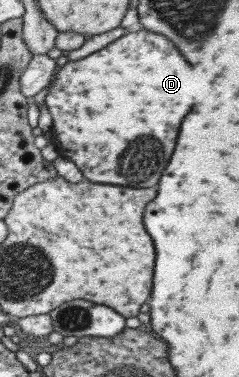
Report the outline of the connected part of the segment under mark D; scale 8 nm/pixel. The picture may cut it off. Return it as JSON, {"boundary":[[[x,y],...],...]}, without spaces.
{"boundary":[[[130,30],[124,32],[118,40],[110,42],[105,48],[88,54],[84,58],[76,61],[68,61],[58,71],[54,72],[56,76],[50,84],[50,89],[44,97],[45,106],[52,118],[51,132],[56,151],[66,160],[71,160],[82,173],[83,179],[88,182],[96,182],[98,184],[124,184],[128,188],[148,188],[156,187],[156,182],[170,158],[170,152],[174,148],[174,136],[178,134],[178,124],[182,122],[182,118],[188,114],[192,102],[194,102],[194,84],[192,84],[192,68],[188,62],[184,62],[184,58],[176,52],[176,48],[158,34],[146,32],[146,30],[138,30],[134,34],[130,34]]]}

